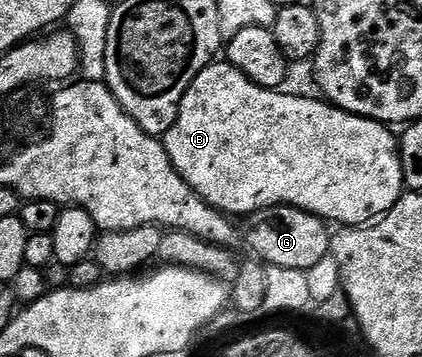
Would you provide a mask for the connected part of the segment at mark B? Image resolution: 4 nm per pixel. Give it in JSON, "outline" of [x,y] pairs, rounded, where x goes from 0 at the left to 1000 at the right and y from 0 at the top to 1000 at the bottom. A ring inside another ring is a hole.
{"outline":[[[507,171],[486,188],[462,216],[462,227],[438,255],[434,283],[424,294],[424,317],[415,328],[415,350],[386,381],[386,398],[415,473],[453,518],[453,529],[486,566],[531,597],[536,605],[573,602],[588,608],[635,580],[706,580],[720,591],[735,591],[739,602],[754,602],[758,613],[787,619],[799,630],[844,636],[877,622],[879,608],[900,608],[917,599],[941,571],[955,543],[960,499],[950,471],[950,426],[945,389],[929,378],[924,359],[908,345],[891,345],[886,333],[863,333],[848,322],[822,317],[813,305],[791,300],[768,275],[720,277],[713,266],[673,266],[678,258],[642,244],[616,244],[597,232],[566,193],[557,193],[540,171]]]}

